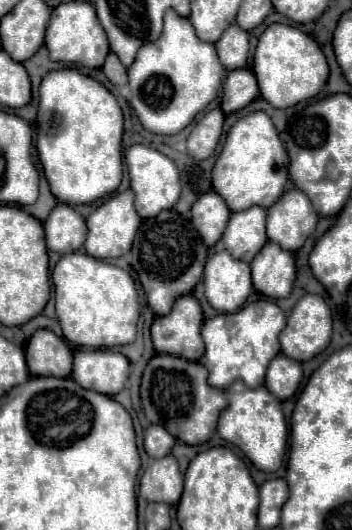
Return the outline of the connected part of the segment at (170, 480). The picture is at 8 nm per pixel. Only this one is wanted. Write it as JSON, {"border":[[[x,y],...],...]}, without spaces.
{"border":[[[173,455],[153,461],[139,481],[139,495],[151,503],[179,503],[183,493],[183,473]]]}

